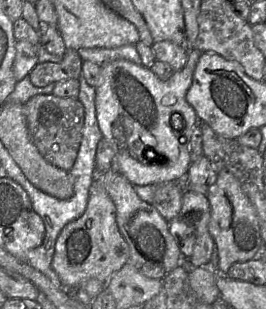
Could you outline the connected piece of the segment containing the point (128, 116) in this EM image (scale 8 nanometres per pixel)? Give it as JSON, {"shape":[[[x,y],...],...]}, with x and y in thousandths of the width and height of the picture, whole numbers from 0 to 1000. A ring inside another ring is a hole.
{"shape":[[[744,159],[711,162],[695,217],[654,230],[624,262],[602,259],[556,217],[470,191],[383,207],[372,275],[361,282],[365,392],[383,440],[429,469],[447,557],[500,599],[609,592],[602,560],[620,557],[624,540],[598,534],[598,518],[571,515],[556,485],[654,447],[677,456],[673,440],[695,447],[707,411],[726,424],[748,401],[733,353],[699,327],[699,301],[759,172]],[[647,369],[692,392],[695,411],[680,427],[650,414]]]}

